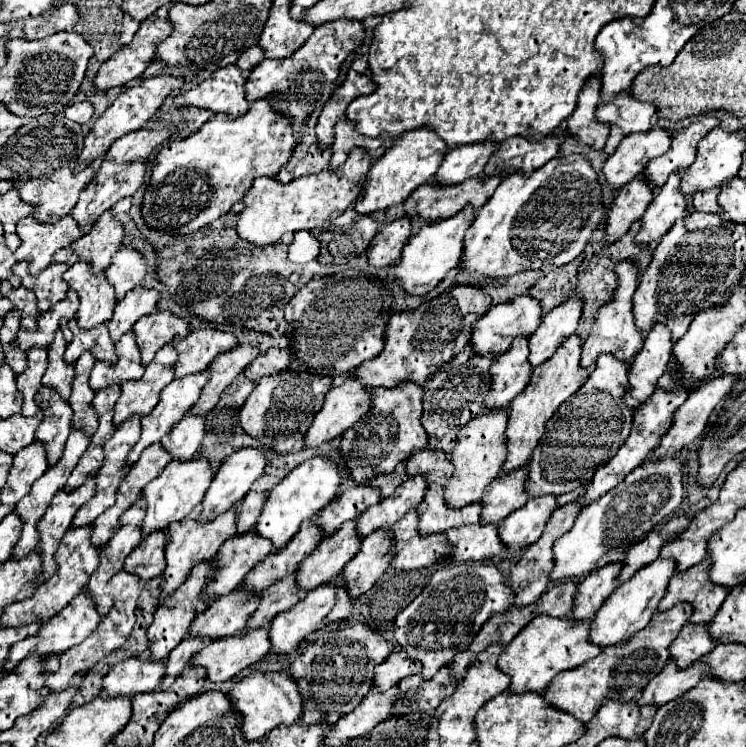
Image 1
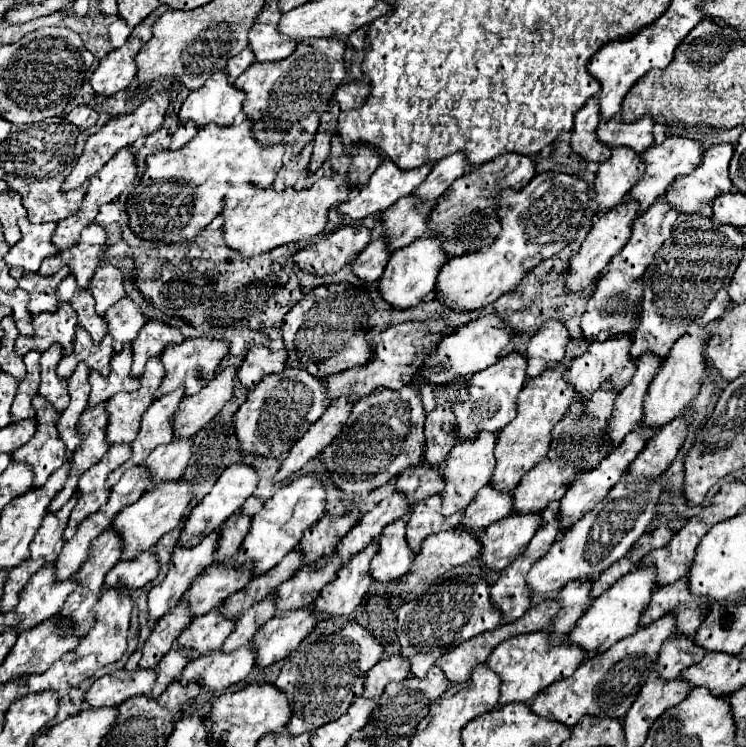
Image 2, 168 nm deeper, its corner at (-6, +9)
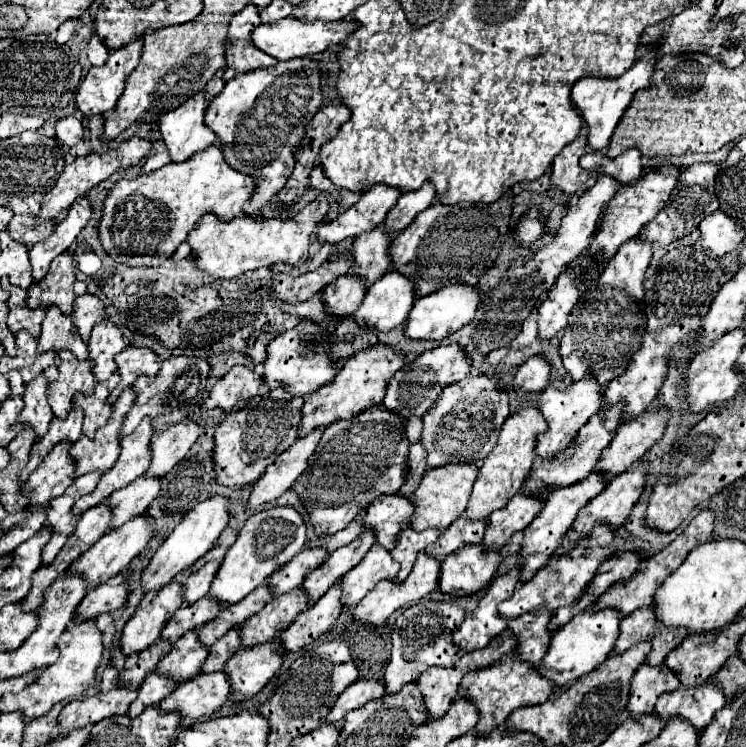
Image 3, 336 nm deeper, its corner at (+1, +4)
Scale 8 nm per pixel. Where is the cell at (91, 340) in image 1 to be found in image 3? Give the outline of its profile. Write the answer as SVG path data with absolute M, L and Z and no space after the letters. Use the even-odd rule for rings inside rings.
M60 351L56 355L56 367L58 379L48 385L48 403L52 413L64 419L72 411L72 397L76 393L90 395L96 381L92 377L92 361L78 361L70 351Z

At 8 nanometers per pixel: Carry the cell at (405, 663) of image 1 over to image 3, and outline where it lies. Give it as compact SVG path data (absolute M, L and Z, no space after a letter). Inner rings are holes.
M356 681L352 683L340 697L336 699L336 705L328 711L328 717L324 717L324 723L338 723L344 719L344 715L352 709L358 709L366 705L366 701L380 699L386 695L382 681Z

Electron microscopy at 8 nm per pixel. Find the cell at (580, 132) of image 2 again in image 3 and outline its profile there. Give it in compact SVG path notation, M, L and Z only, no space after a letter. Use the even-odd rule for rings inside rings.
M584 125L578 137L554 157L550 183L564 195L580 195L588 191L598 179L596 173L586 173L578 165L580 157L586 153L586 133L588 133L588 127Z

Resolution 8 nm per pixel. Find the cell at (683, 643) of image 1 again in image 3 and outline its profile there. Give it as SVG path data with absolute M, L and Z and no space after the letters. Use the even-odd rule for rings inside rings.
M646 663L638 667L632 677L630 685L630 699L628 699L628 713L634 721L640 721L642 715L654 711L654 705L662 693L676 691L680 681L674 671L664 665L648 667Z

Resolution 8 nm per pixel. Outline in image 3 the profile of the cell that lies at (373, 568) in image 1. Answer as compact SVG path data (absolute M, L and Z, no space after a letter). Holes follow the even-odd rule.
M336 583L326 595L316 601L314 607L304 609L304 613L300 613L296 621L280 635L284 653L300 651L304 645L310 645L336 623L340 611L340 583Z

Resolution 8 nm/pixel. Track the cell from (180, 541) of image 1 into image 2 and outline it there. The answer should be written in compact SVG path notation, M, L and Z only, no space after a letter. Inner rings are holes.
M211 532L203 536L201 544L197 546L175 546L165 580L149 590L149 618L159 620L165 612L169 612L189 590L193 578L213 564L219 538L219 532Z

